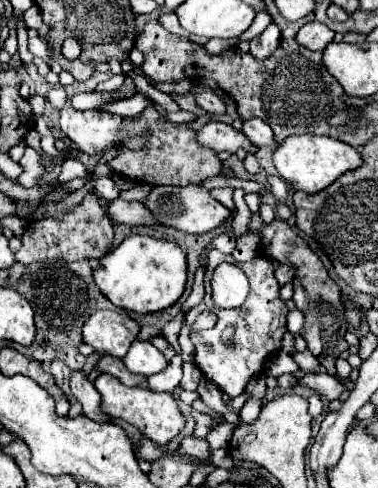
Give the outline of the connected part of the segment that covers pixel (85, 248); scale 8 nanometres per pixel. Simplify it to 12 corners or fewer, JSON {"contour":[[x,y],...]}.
{"contour":[[88,193],[30,223],[16,261],[102,259],[112,221]]}

